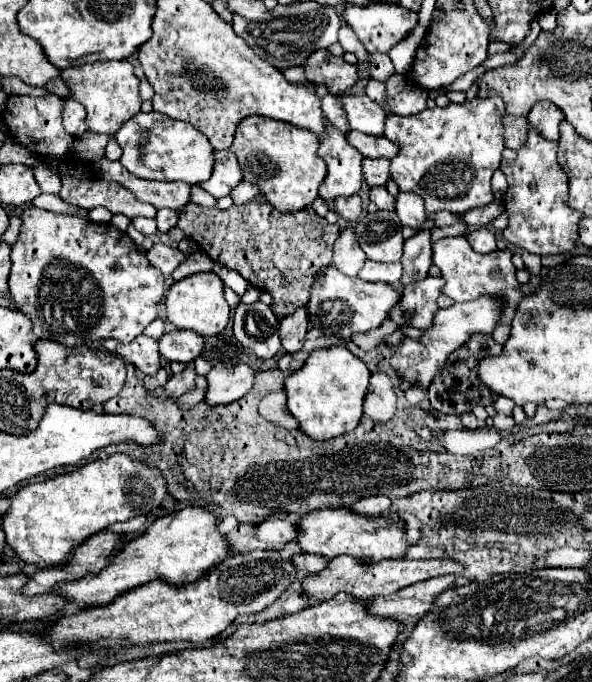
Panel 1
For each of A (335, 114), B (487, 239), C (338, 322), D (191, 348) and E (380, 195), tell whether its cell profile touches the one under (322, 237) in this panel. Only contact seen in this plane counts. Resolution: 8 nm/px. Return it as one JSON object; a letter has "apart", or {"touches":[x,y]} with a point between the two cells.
{"A":"apart","B":"apart","C":{"touches":[314,281]},"D":"apart","E":"apart"}

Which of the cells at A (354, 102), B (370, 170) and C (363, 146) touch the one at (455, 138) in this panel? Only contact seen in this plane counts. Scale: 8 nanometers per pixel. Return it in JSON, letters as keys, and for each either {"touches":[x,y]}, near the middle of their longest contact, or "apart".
{"A":{"touches":[384,124]},"B":{"touches":[389,168]},"C":{"touches":[393,143]}}

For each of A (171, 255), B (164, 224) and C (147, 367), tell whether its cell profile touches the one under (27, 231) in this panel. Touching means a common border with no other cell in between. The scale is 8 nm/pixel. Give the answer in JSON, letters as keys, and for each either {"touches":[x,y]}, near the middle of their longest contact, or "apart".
{"A":{"touches":[154,265]},"B":"apart","C":{"touches":[121,340]}}

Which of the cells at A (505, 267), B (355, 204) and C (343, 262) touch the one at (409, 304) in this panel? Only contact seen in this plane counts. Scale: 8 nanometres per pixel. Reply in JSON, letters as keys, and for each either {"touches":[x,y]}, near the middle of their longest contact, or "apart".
{"A":{"touches":[442,284]},"B":"apart","C":"apart"}

